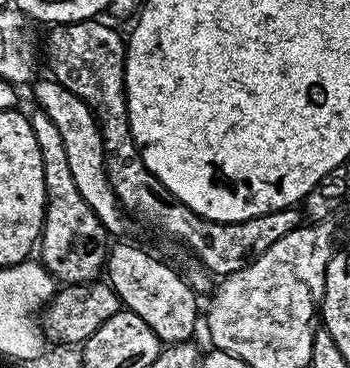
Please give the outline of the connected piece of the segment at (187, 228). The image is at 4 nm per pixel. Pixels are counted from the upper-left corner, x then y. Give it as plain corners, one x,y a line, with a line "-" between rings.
90,20
88,22
63,22
48,27
49,39
43,42
43,58
49,61
48,73
54,82
63,84
71,92
75,92
93,109
93,114
101,128
103,144
105,145
105,175
109,178
109,187
113,195
121,204
121,209
126,215
138,218
146,222
153,230
162,230
169,238
182,242
195,257
200,265
210,275
224,276
239,272
245,266
250,266
255,259
263,256
271,244
283,240
287,232
302,225
303,214
300,209
290,208
287,210
273,210
270,214
255,216
246,222
212,222
206,218
200,218
191,208
183,205
170,190
158,180
152,172
145,167
143,160
137,151
137,145
129,131
129,113
127,112
127,100
125,99
125,48
127,45
123,34
104,26
101,20

